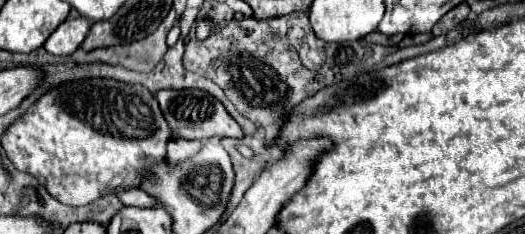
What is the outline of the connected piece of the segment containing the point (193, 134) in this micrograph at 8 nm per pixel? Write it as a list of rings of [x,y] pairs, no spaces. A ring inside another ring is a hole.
[[[160,90],[158,94],[158,104],[162,108],[164,118],[168,120],[172,132],[180,138],[188,140],[208,140],[212,136],[232,136],[232,138],[242,138],[242,128],[236,124],[236,120],[226,112],[226,108],[208,92],[202,90]]]

